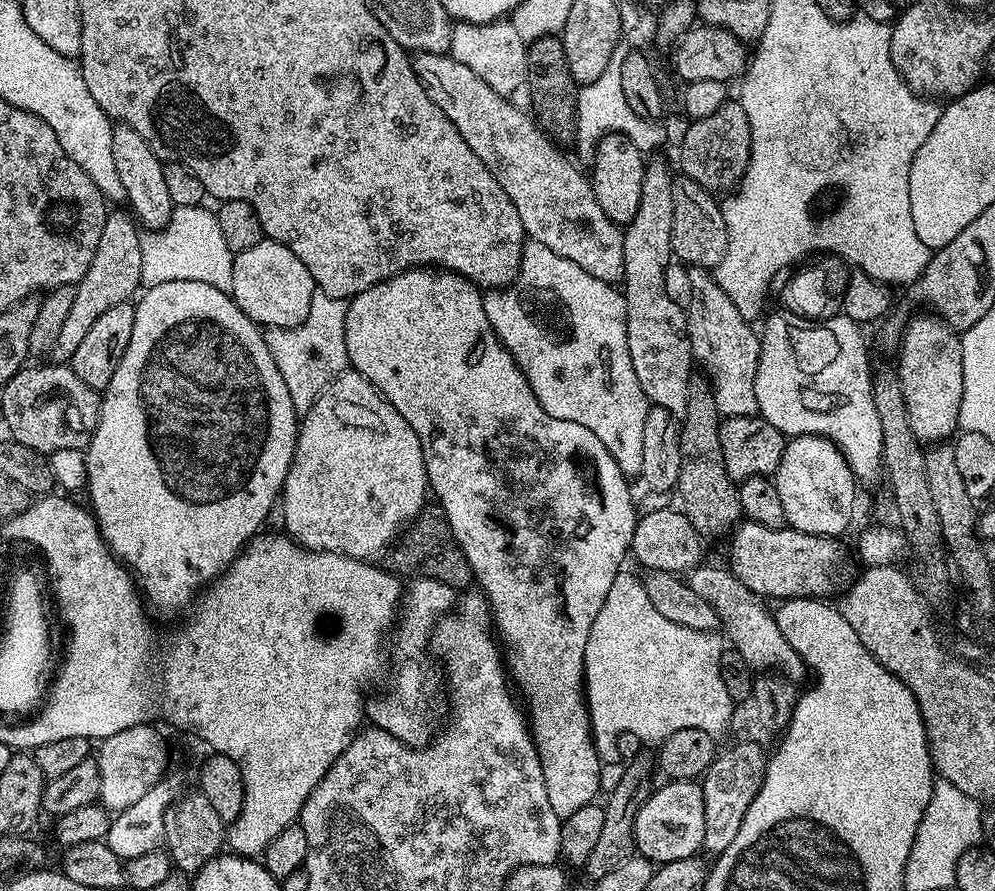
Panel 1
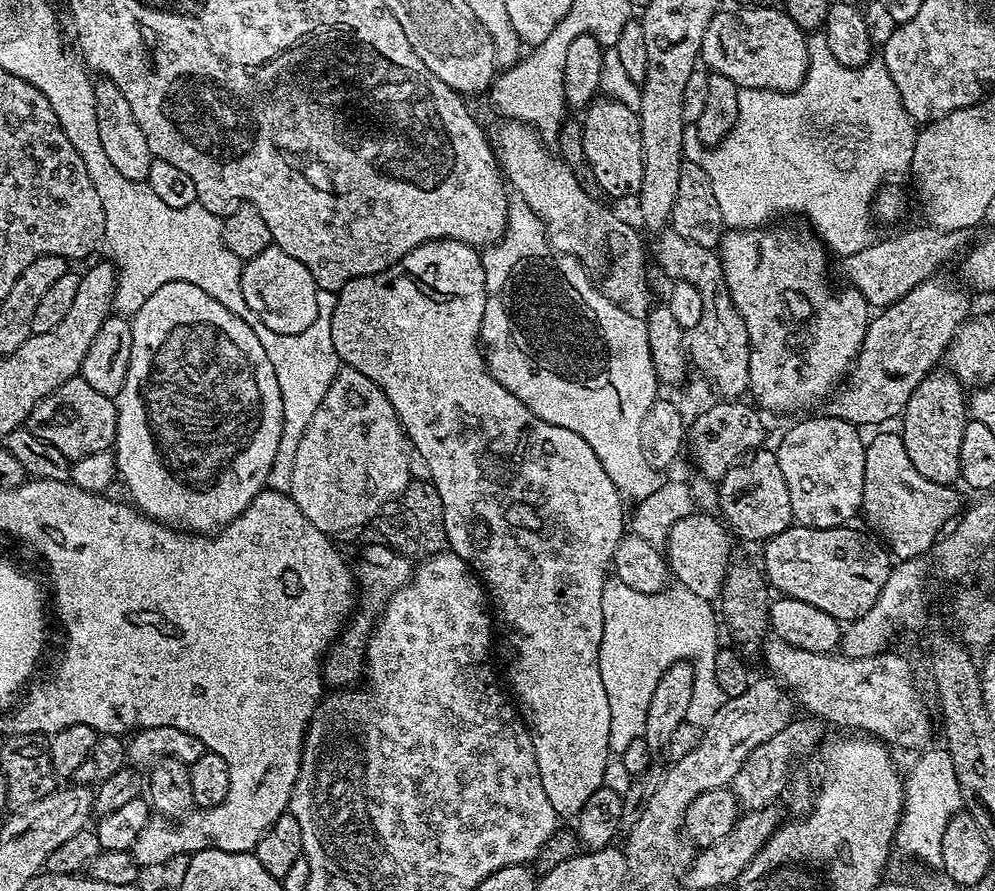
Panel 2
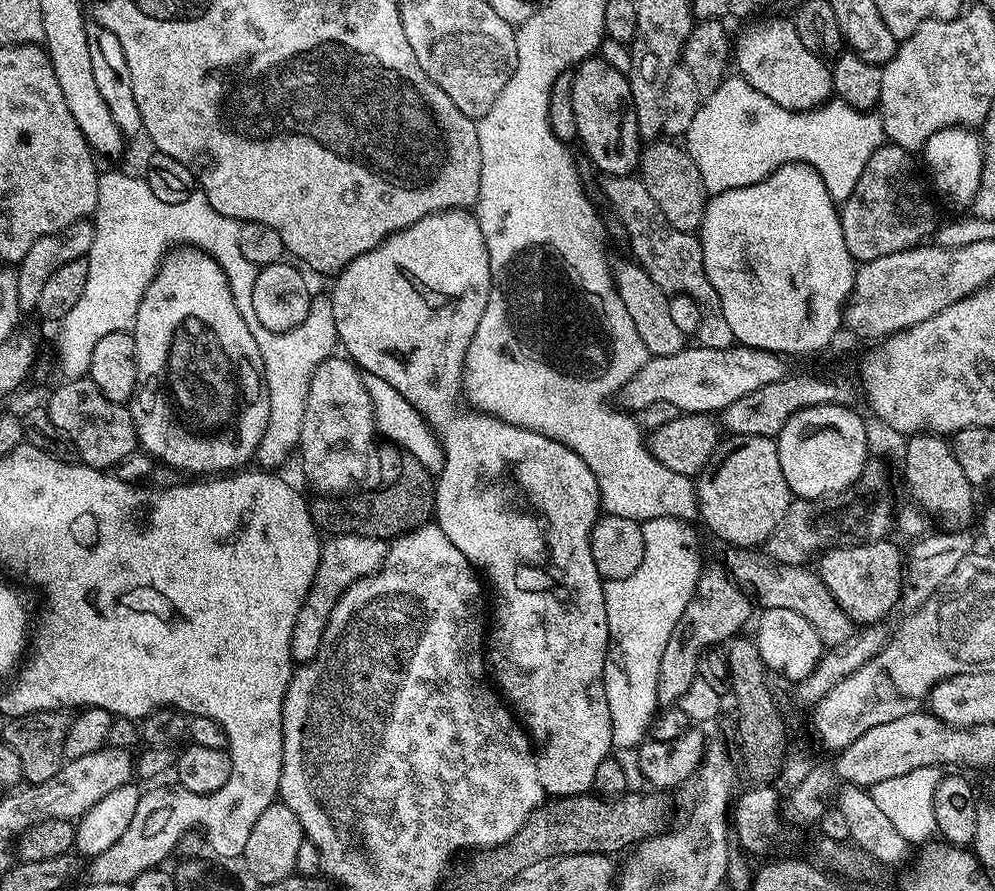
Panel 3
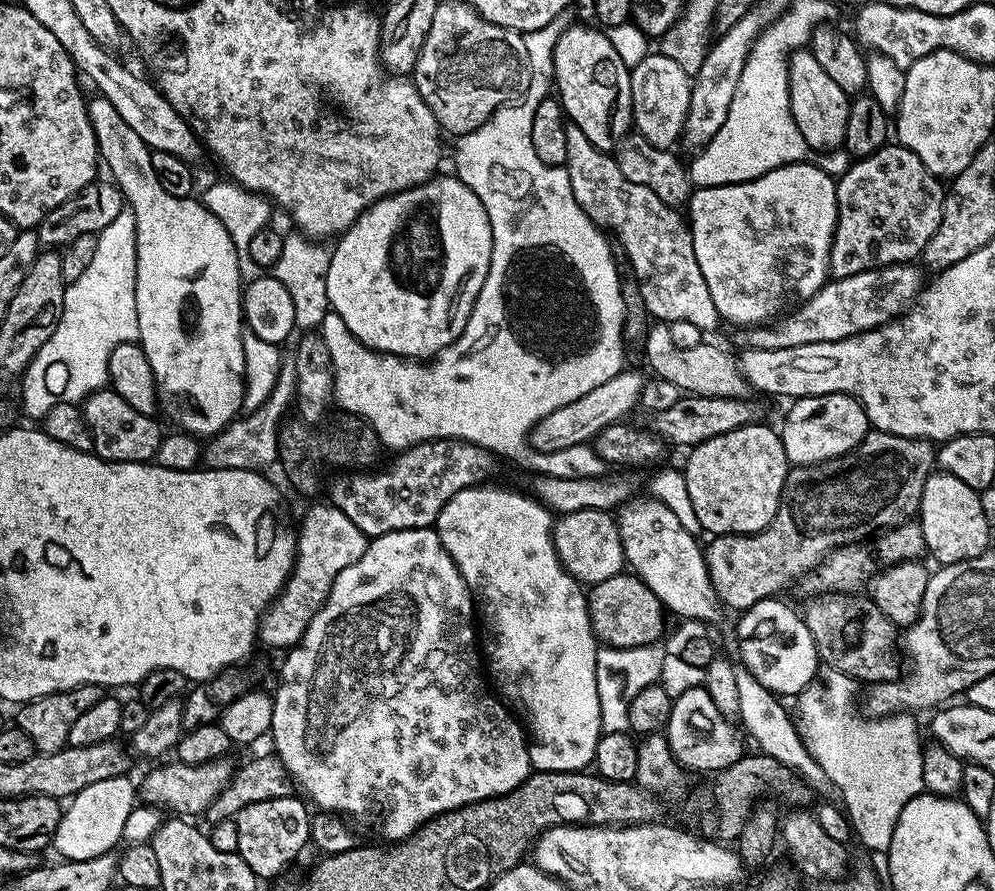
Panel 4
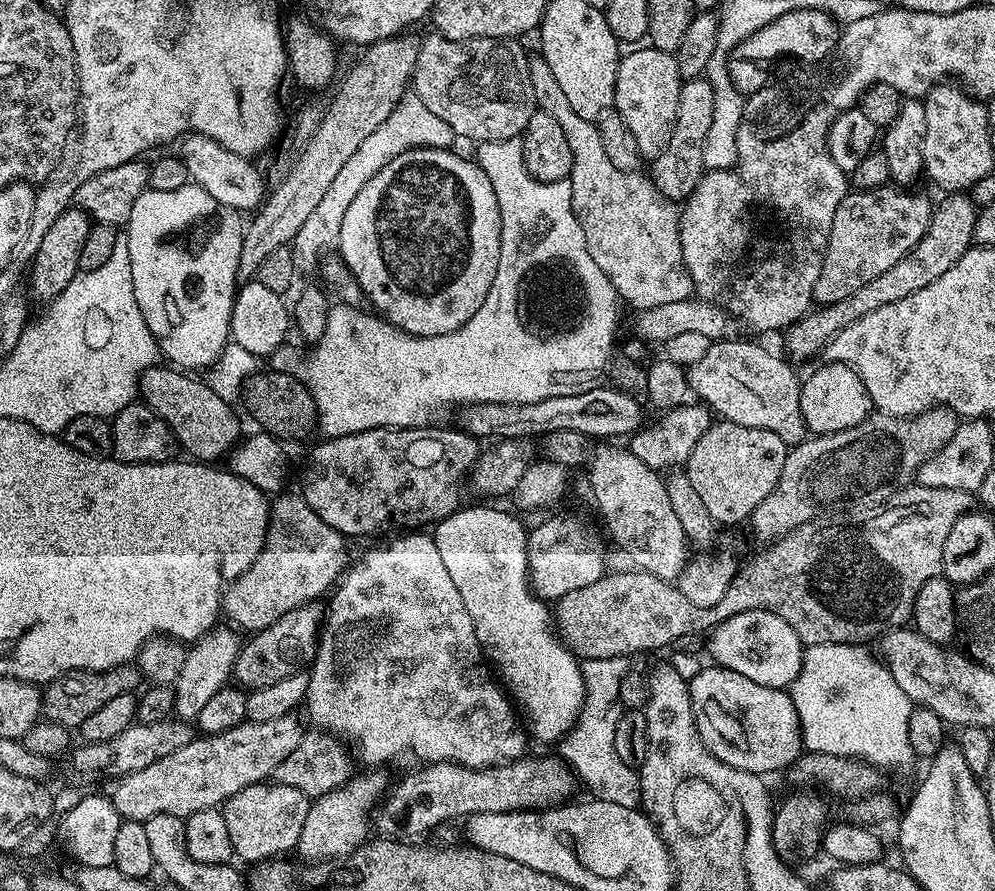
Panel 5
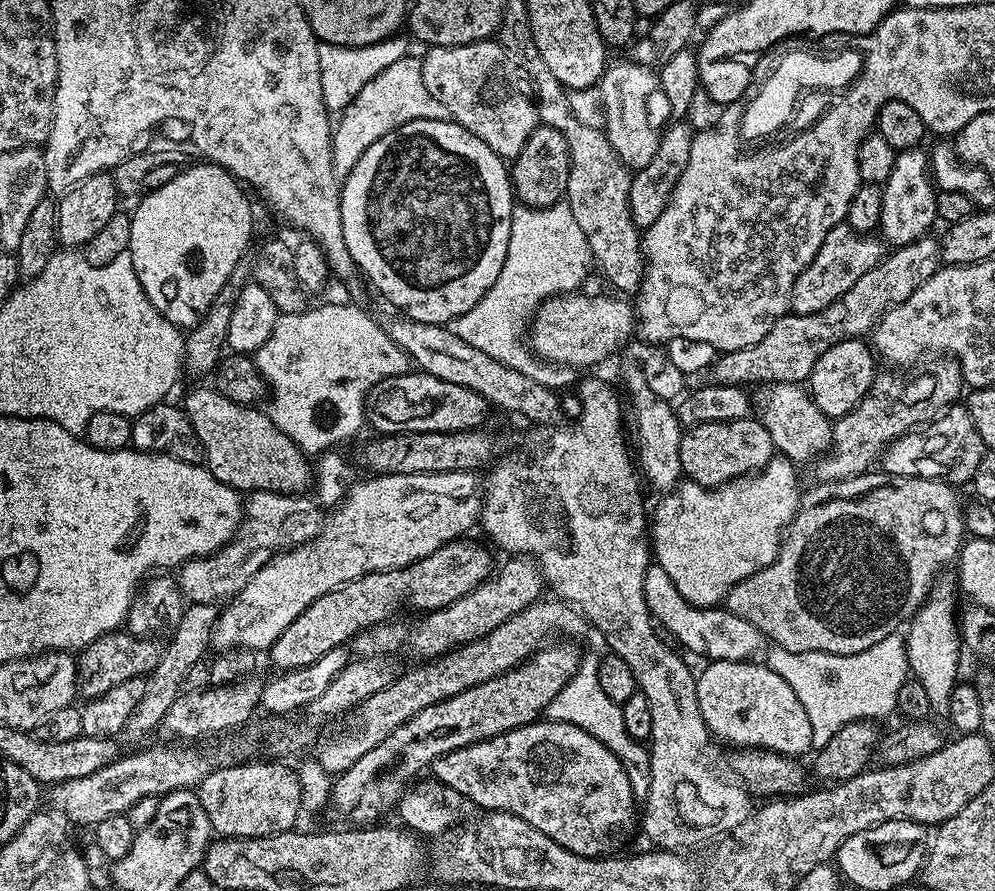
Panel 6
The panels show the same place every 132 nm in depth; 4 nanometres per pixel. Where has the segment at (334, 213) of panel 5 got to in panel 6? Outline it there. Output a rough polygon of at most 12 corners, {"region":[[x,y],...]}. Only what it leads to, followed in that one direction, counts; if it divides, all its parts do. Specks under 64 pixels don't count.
{"region":[[407,54],[339,113],[332,165],[348,176],[378,138],[449,119]]}

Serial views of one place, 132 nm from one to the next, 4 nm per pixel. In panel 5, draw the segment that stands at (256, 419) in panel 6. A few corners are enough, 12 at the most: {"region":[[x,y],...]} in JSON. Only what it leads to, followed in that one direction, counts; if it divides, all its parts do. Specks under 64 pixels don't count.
{"region":[[172,366],[140,375],[138,396],[196,462],[241,439],[233,405]]}

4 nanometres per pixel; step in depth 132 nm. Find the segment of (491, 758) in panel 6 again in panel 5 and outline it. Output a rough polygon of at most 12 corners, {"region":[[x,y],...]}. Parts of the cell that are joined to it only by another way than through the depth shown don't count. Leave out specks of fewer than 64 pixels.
{"region":[[567,763],[424,764],[383,801],[396,838],[479,812],[559,806]]}

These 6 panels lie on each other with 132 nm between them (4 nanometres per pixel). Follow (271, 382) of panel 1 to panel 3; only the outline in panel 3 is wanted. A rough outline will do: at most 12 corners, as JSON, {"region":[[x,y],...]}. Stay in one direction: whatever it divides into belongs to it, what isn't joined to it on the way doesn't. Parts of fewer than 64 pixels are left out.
{"region":[[200,248],[138,306],[139,447],[196,478],[251,465],[261,341]]}

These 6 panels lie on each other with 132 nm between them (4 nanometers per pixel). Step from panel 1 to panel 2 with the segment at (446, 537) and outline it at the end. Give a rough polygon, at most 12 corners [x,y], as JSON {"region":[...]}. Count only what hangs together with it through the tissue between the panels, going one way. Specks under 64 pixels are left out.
{"region":[[413,479],[371,521],[369,541],[413,562],[445,551],[442,498]]}

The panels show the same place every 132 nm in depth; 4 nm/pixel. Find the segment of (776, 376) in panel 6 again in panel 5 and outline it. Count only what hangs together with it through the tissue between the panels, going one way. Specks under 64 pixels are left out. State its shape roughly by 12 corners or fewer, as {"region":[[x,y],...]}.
{"region":[[954,192],[906,258],[787,329],[793,361],[910,298],[973,247],[978,209]]}

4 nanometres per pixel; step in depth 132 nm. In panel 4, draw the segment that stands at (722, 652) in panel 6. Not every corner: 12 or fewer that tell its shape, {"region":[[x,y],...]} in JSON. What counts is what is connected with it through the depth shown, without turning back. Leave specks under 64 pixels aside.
{"region":[[780,598],[739,617],[739,657],[766,690],[796,698],[822,661]]}

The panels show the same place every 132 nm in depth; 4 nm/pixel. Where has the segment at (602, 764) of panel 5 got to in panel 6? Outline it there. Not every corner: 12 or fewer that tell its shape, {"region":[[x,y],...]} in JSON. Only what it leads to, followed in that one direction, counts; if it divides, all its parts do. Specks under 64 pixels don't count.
{"region":[[585,655],[554,694],[547,719],[589,732],[619,755],[632,794],[648,795],[649,749],[630,738],[620,705]]}

